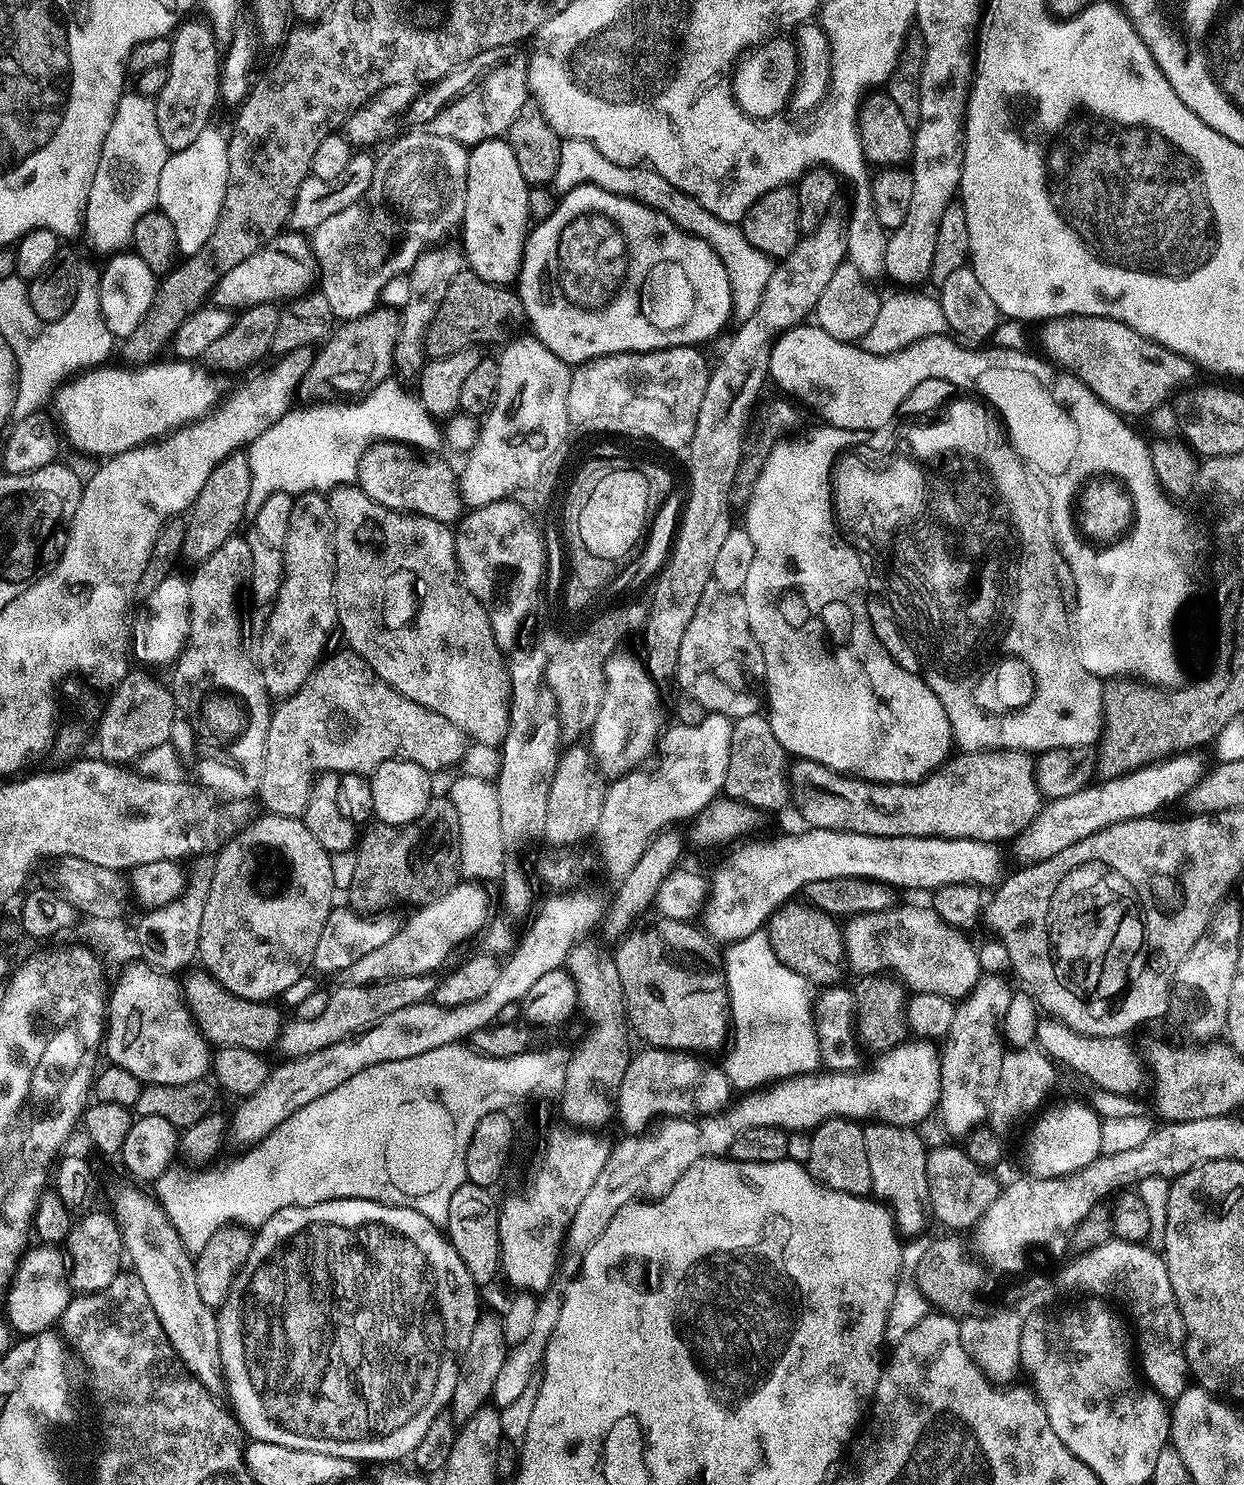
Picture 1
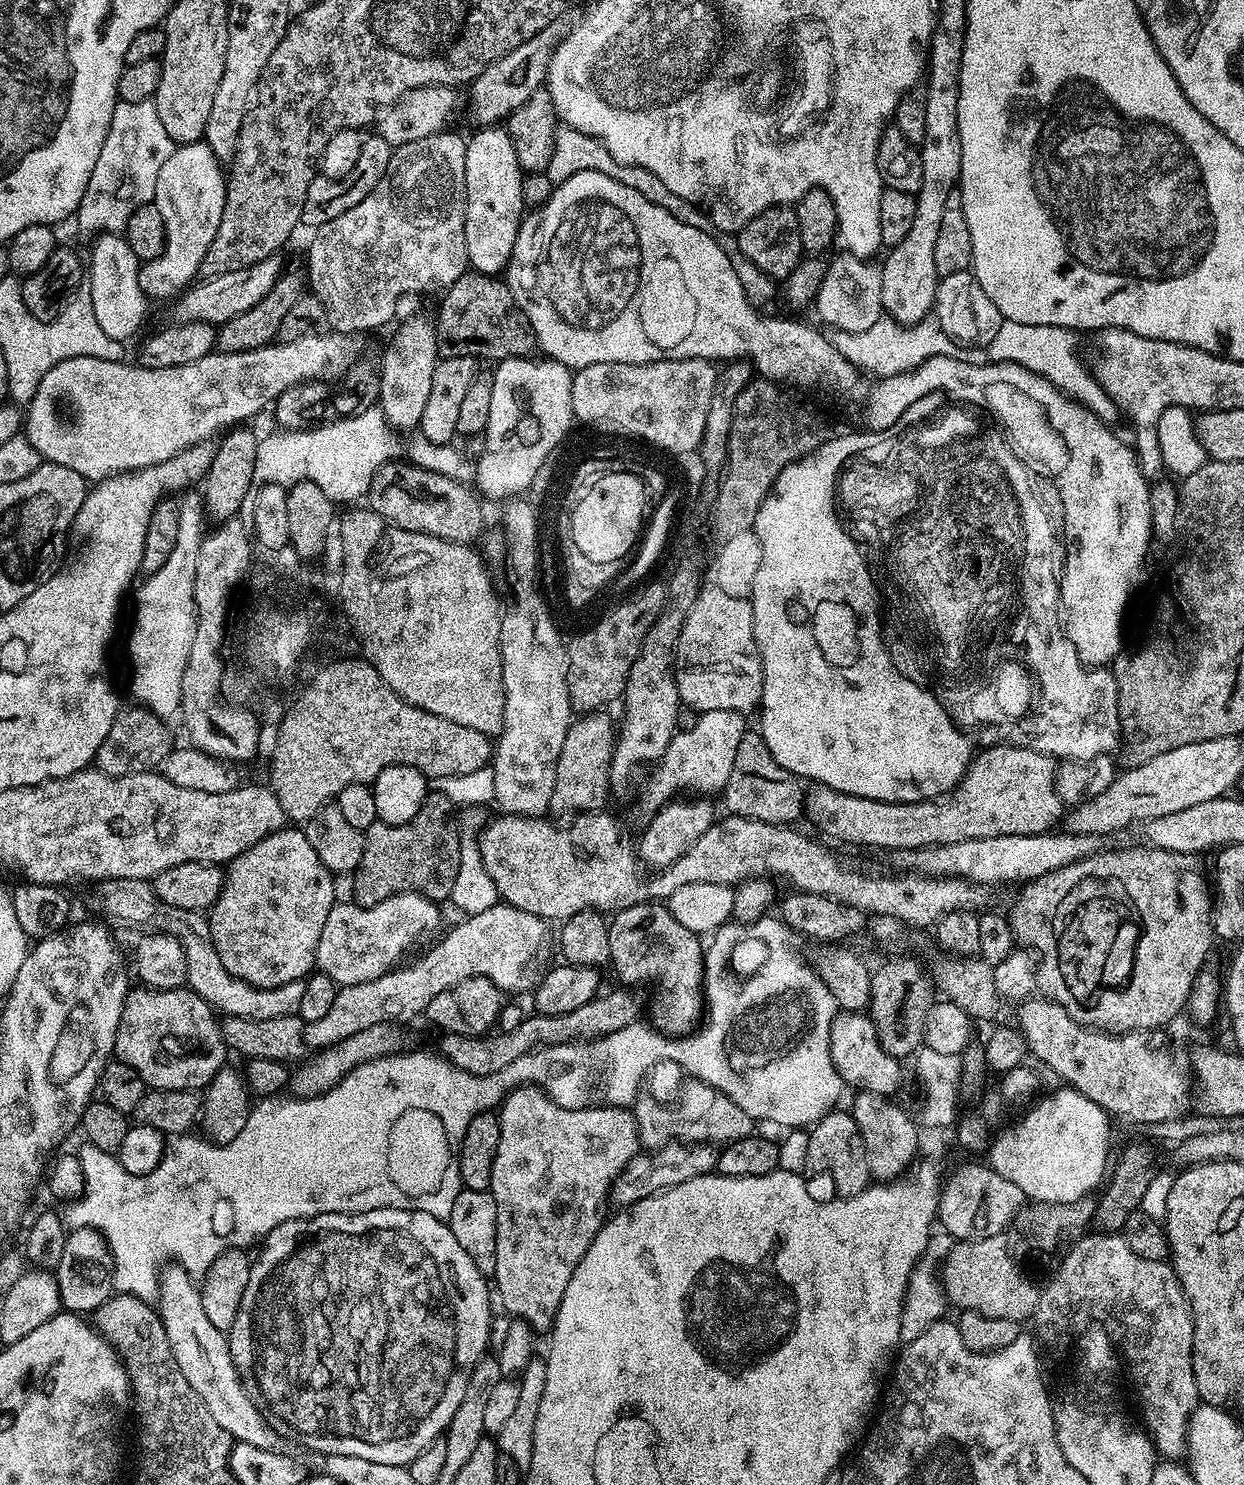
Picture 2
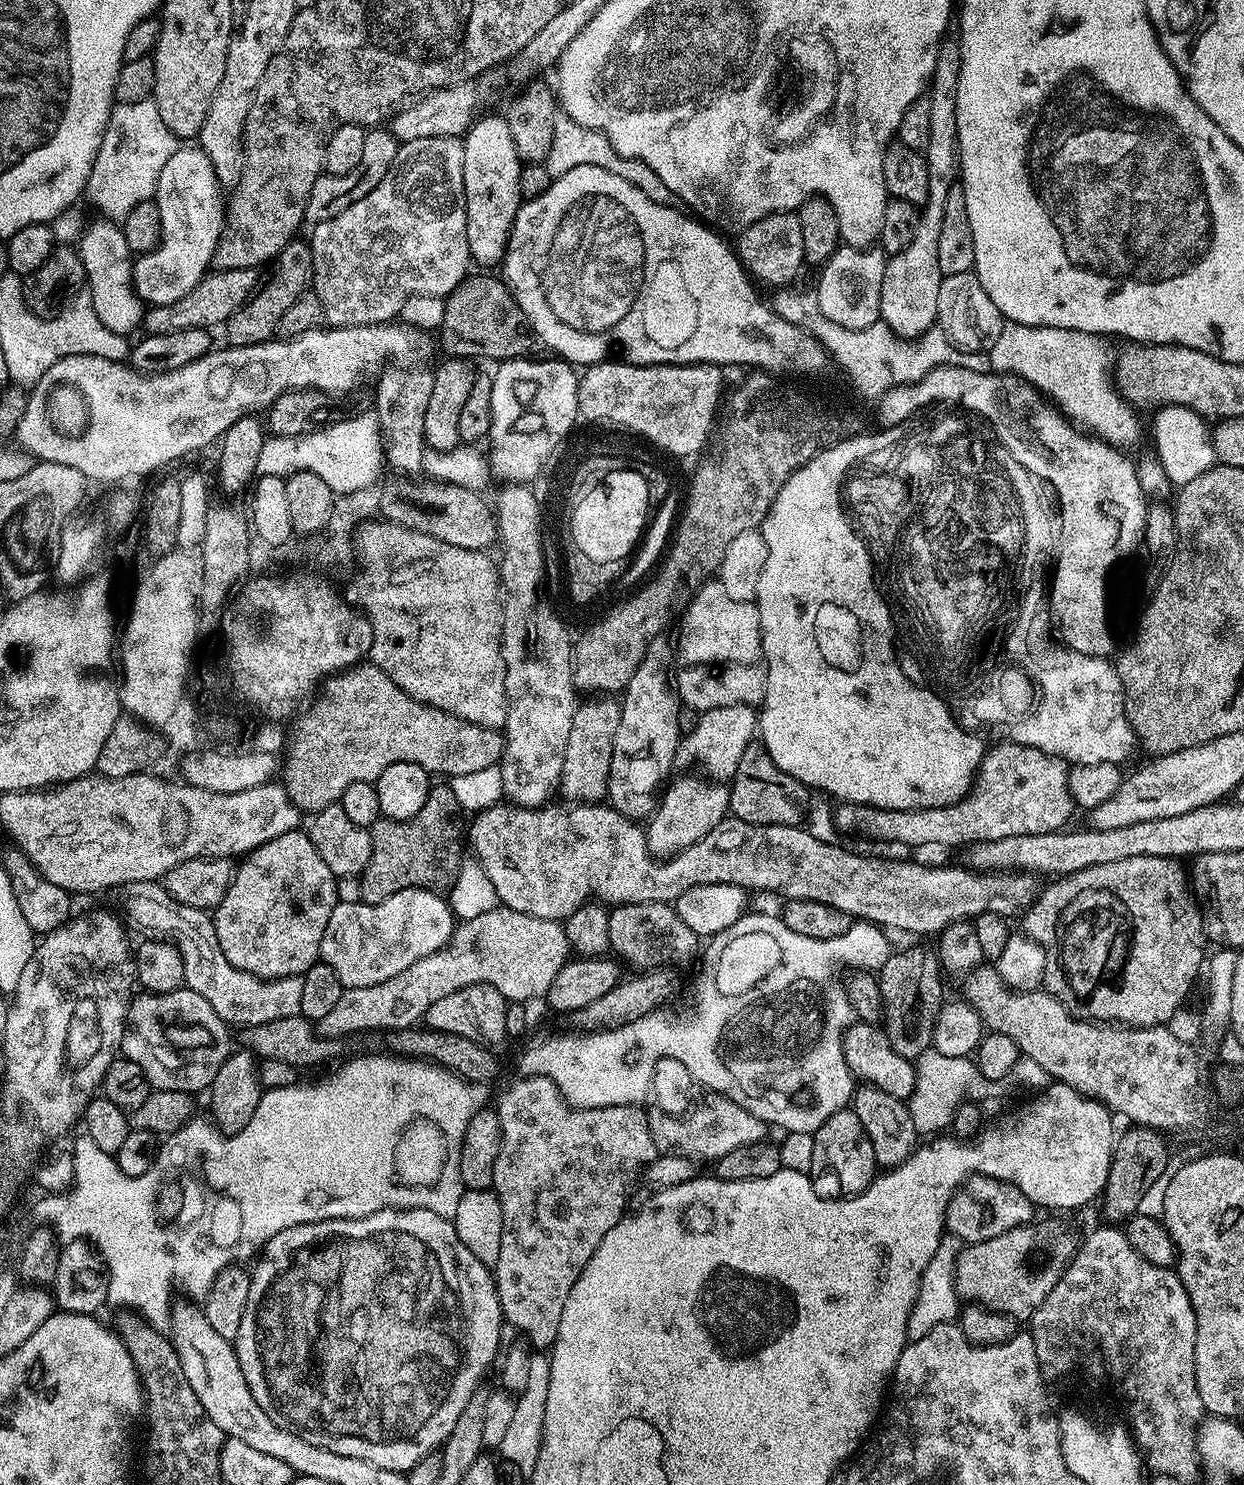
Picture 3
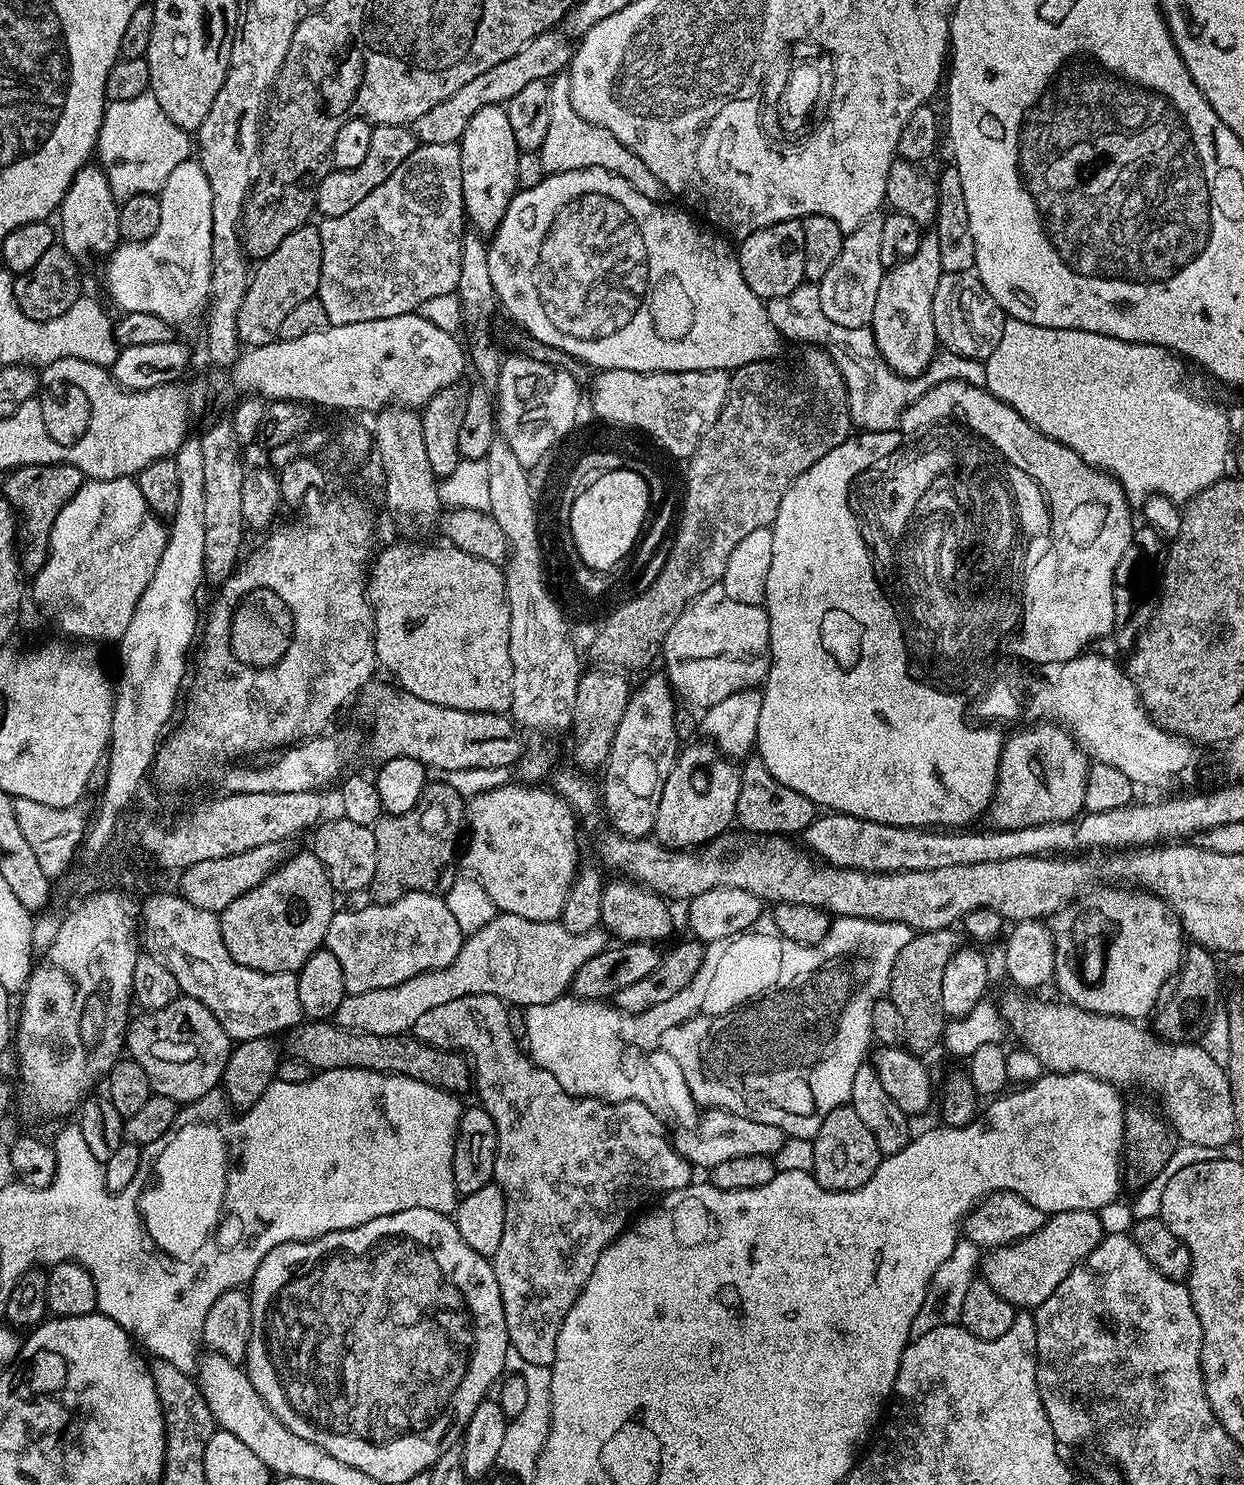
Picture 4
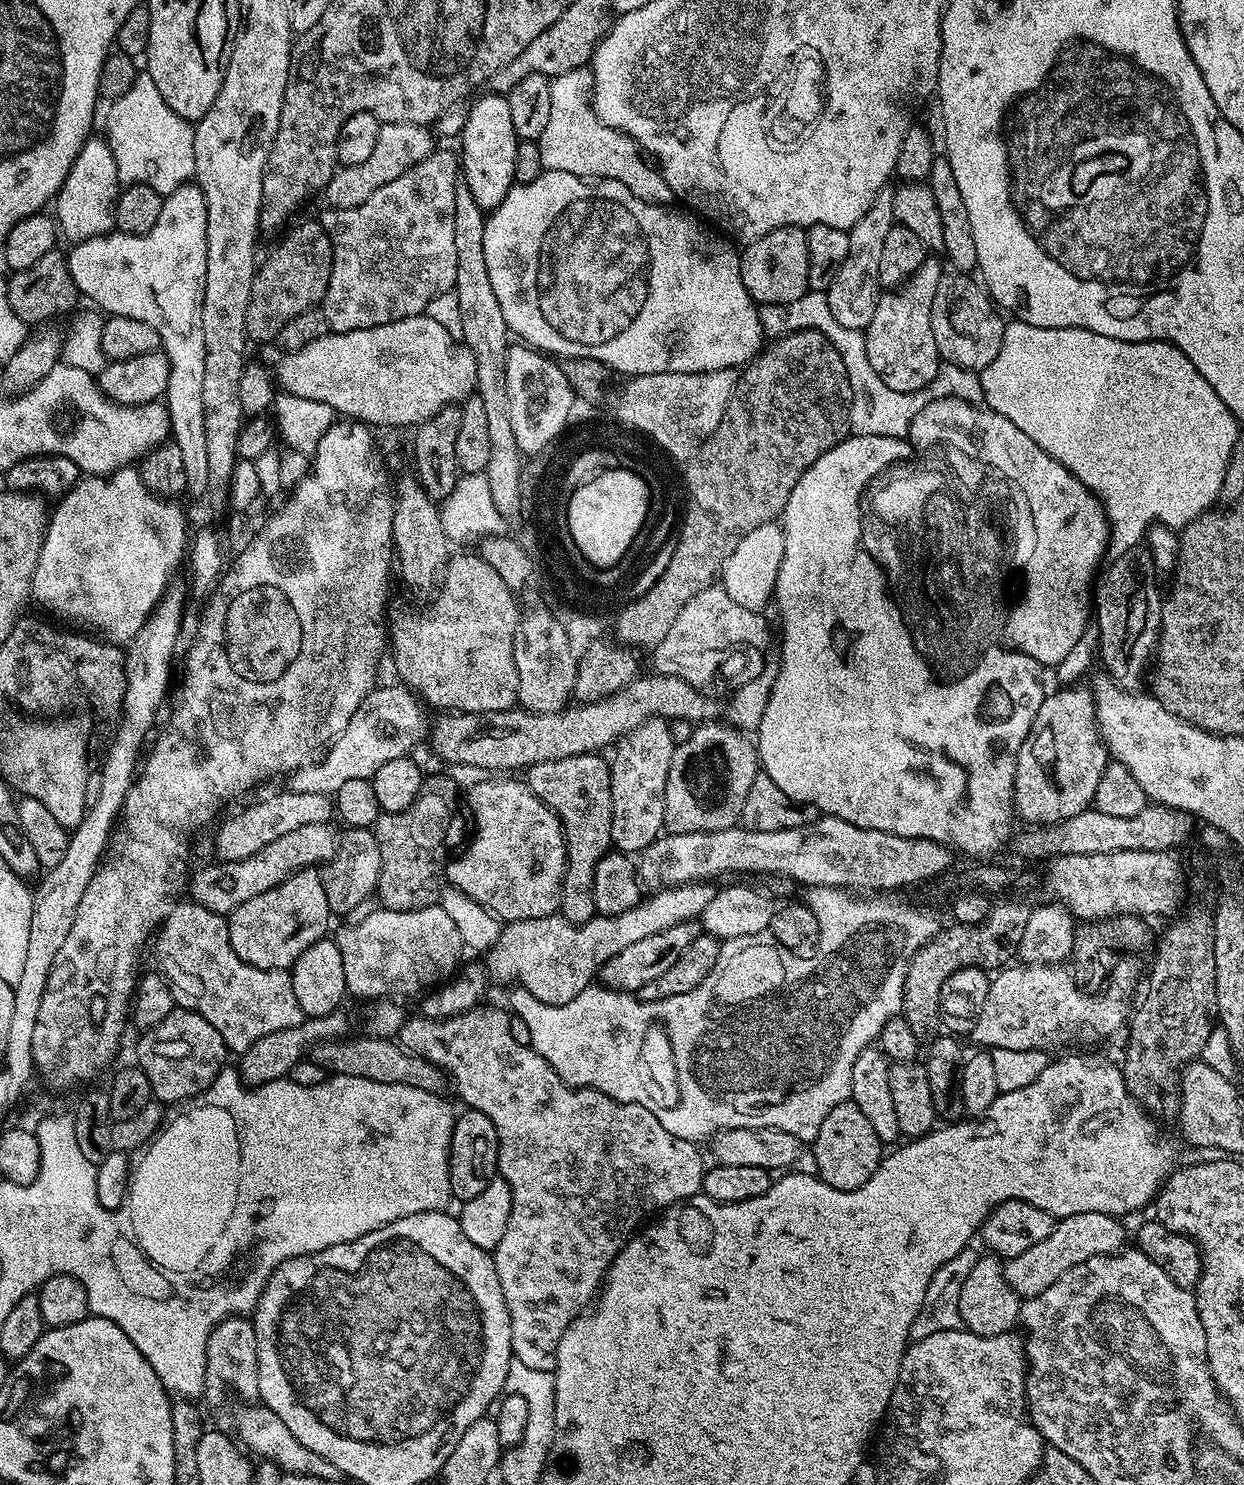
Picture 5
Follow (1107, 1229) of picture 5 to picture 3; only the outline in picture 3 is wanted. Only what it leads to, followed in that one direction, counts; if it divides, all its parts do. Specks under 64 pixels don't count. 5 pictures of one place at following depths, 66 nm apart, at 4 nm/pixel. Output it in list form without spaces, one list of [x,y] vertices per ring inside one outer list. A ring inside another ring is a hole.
[[[1064,1220],[1019,1224],[1014,1230],[1006,1230],[1006,1234],[998,1234],[998,1238],[965,1247],[956,1260],[956,1289],[965,1301],[985,1304],[988,1308],[1010,1314],[1017,1322],[1031,1321],[1038,1306],[1046,1302],[1046,1294],[1058,1286],[1058,1278],[1068,1271],[1068,1263],[1077,1259],[1080,1241],[1081,1237],[1076,1236],[1075,1230]]]

